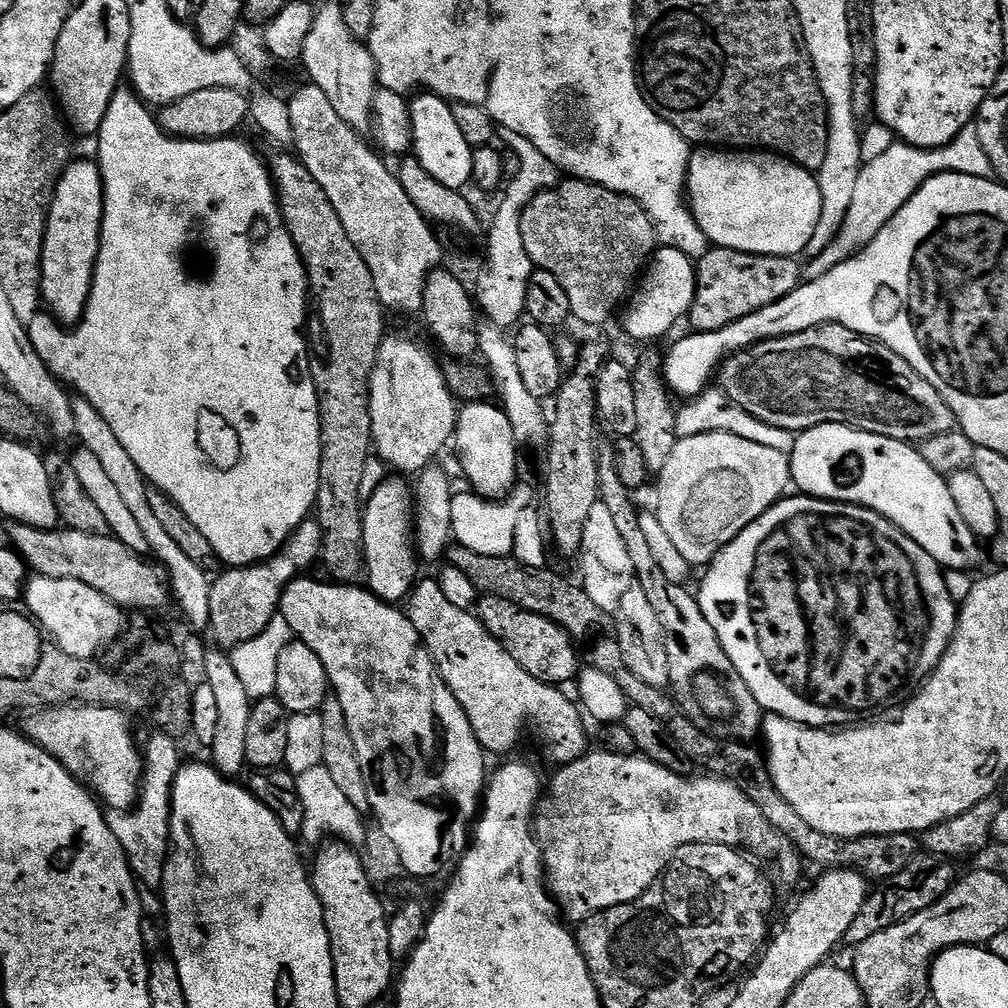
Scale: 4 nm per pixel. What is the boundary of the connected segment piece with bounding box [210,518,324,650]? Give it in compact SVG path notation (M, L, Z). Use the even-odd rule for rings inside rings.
M303 520L284 547L270 560L259 564L249 564L247 568L229 567L220 577L211 581L210 606L212 618L210 633L216 639L215 647L220 650L237 648L242 642L250 642L254 630L277 615L280 607L280 593L297 579L313 563L321 559L324 550L324 531L319 520Z

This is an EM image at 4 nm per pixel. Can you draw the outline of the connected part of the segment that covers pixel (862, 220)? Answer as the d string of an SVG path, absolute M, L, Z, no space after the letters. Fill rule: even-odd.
M969 126L961 130L958 138L954 138L944 148L915 148L903 142L892 142L889 148L884 148L872 161L865 163L858 174L858 182L854 185L854 198L850 201L850 210L846 210L846 218L842 222L842 226L838 230L838 234L830 242L830 246L826 246L826 250L822 250L822 254L811 257L807 263L803 265L802 276L805 281L817 280L822 274L826 274L834 266L838 266L842 262L846 262L851 256L857 256L860 251L870 242L874 242L874 238L878 238L878 234L887 226L894 218L894 214L898 214L898 210L902 210L902 206L906 206L906 202L910 202L910 198L919 190L922 185L932 176L940 176L943 172L949 170L970 170L971 175L987 177L990 172L990 165L986 158L986 150L982 150L982 142L978 138L975 127Z

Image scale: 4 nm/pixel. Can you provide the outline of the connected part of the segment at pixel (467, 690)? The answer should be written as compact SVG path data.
M421 579L417 583L406 601L406 615L410 618L414 630L418 630L424 648L436 663L440 677L446 682L450 694L458 698L458 706L462 706L485 753L510 751L519 742L520 735L527 728L533 728L544 743L545 754L556 763L556 766L569 764L586 755L590 745L588 732L584 729L585 717L574 700L572 705L571 698L564 693L567 691L554 684L538 682L538 678L530 678L530 674L526 674L526 670L522 670L522 666L518 666L518 662L514 662L514 658L510 658L510 654L506 654L500 643L484 629L477 616L467 608L459 608L451 602L446 602L446 594L442 594L439 579Z

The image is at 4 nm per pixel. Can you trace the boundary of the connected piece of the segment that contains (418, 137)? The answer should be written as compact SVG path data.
M431 94L417 95L410 104L410 118L412 119L412 148L418 162L442 186L464 190L469 187L472 178L472 153L474 149L468 145L466 138L462 138L462 130L458 122L454 122L452 104L443 100L441 96Z

